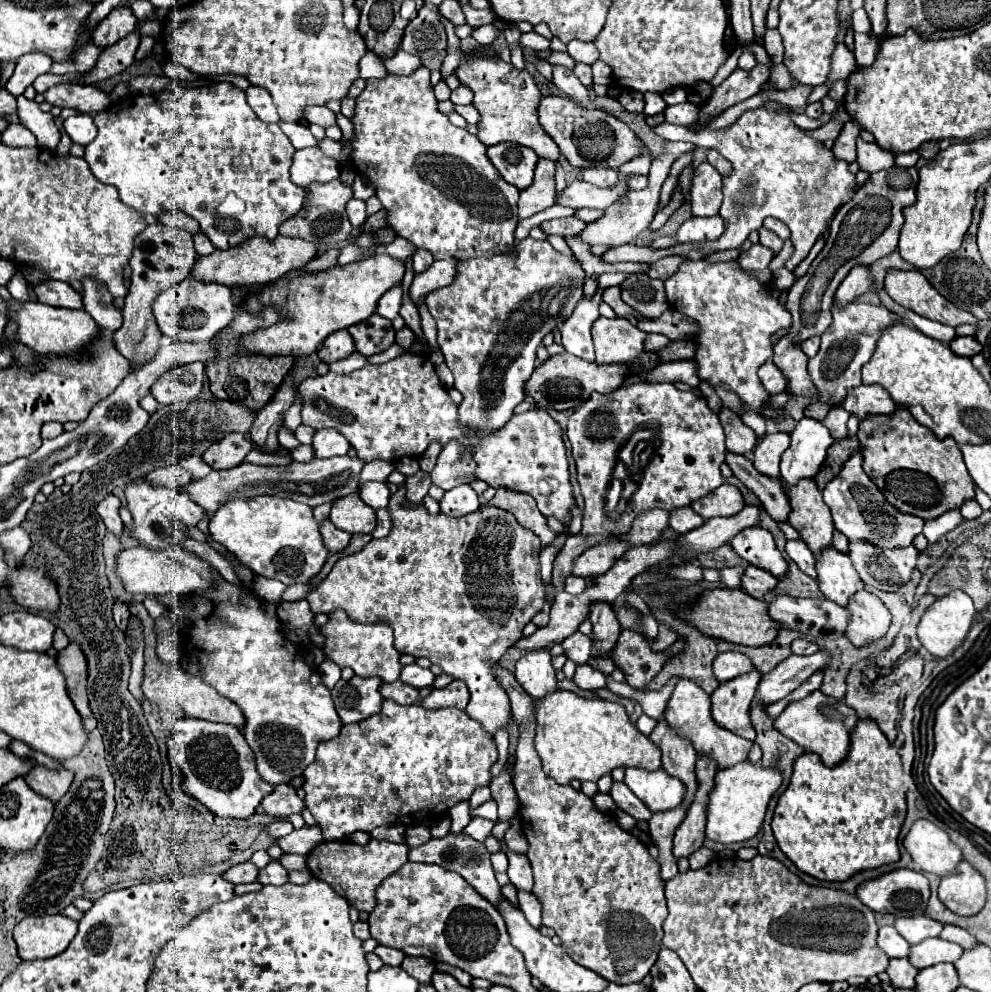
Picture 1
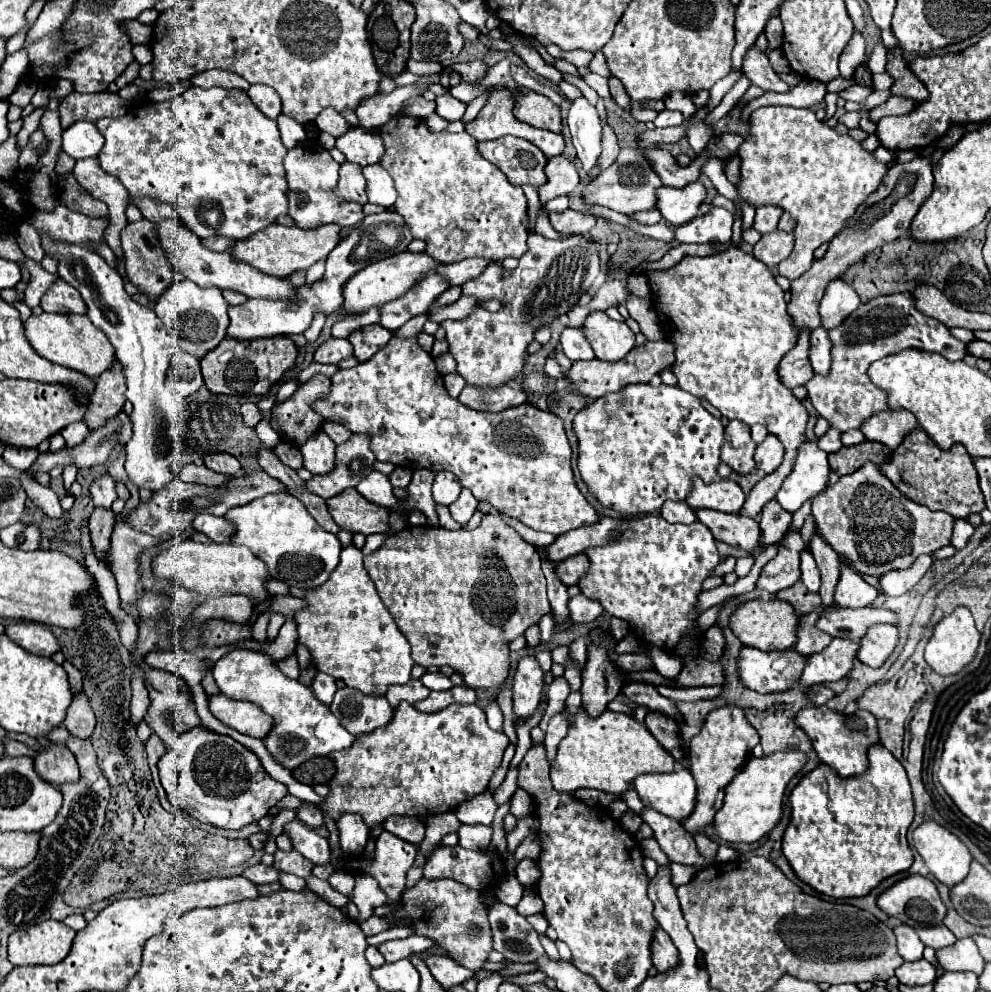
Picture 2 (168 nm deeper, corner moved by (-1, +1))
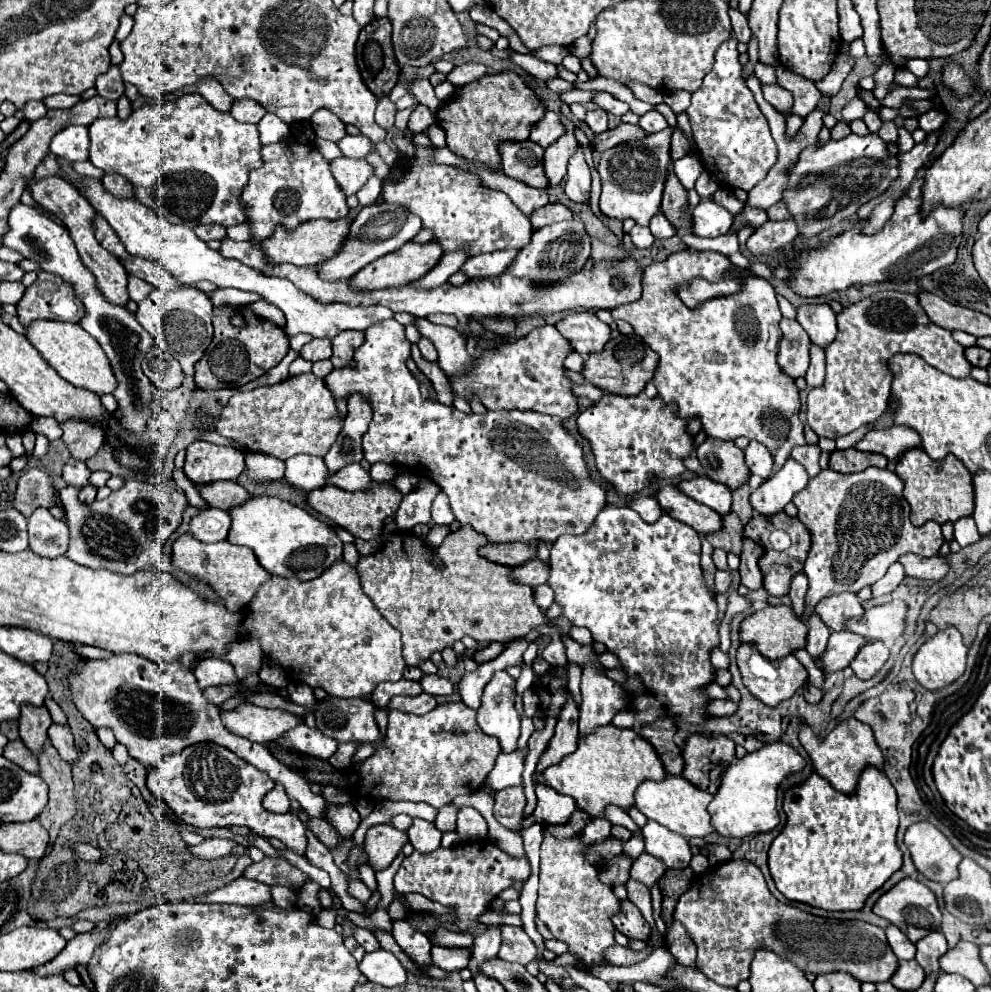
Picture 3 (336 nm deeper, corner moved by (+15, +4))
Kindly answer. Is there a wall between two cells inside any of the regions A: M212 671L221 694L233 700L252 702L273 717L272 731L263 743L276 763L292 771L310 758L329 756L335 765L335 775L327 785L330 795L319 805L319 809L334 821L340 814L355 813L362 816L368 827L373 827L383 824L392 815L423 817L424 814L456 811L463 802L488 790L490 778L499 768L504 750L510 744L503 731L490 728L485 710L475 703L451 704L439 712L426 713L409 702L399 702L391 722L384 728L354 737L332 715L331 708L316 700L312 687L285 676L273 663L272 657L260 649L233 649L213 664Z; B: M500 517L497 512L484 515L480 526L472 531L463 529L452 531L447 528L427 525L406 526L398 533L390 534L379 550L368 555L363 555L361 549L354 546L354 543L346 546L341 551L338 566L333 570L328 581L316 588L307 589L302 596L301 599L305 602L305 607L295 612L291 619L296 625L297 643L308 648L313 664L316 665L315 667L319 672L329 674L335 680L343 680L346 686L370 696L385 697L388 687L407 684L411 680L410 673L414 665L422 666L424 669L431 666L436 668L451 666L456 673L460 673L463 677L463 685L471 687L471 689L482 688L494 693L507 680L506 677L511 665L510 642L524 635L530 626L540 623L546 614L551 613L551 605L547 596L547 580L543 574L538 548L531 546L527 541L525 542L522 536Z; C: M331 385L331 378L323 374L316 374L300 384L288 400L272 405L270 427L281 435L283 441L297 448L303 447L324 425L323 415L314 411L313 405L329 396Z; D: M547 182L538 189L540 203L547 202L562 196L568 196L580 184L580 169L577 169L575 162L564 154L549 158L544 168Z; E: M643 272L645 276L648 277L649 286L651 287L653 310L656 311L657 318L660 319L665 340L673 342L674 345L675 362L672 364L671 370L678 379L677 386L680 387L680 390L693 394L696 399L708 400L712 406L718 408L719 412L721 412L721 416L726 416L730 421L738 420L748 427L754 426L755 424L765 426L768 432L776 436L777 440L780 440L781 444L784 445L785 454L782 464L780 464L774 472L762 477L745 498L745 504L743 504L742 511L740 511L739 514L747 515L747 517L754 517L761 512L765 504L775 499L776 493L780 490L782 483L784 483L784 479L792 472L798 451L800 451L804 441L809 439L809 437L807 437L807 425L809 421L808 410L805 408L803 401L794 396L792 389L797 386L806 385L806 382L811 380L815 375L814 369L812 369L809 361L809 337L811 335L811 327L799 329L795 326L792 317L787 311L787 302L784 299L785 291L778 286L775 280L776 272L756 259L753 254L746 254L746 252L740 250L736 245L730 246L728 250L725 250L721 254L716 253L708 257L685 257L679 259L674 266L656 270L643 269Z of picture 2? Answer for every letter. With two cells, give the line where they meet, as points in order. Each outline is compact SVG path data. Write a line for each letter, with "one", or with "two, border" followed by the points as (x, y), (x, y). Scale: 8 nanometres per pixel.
A: two, border (356, 737), (346, 749), (332, 751), (329, 755)
B: two, border (365, 555), (362, 562), (377, 596), (407, 640), (415, 664)
C: one
D: one
E: two, border (799, 329), (796, 343), (781, 358), (778, 364), (780, 380), (791, 389)

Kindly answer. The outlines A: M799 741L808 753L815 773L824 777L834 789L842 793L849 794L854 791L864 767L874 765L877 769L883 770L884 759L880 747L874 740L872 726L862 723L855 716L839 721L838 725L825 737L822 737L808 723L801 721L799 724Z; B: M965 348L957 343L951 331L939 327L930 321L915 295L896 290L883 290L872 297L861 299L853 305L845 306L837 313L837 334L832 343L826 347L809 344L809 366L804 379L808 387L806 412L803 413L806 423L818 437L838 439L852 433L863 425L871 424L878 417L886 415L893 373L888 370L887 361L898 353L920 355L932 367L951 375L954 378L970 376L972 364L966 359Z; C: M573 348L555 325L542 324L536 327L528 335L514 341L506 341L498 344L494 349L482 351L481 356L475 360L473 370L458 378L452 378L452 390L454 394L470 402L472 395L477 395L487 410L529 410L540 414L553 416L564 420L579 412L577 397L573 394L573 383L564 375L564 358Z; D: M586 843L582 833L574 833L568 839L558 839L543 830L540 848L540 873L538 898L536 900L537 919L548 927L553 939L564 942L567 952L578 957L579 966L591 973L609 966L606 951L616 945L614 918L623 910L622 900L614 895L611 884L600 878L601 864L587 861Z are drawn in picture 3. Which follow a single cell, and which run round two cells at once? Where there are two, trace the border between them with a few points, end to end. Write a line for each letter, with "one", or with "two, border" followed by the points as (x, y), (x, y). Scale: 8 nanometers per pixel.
A: one
B: two, border (823, 348), (824, 378), (817, 386), (808, 388)
C: one
D: one

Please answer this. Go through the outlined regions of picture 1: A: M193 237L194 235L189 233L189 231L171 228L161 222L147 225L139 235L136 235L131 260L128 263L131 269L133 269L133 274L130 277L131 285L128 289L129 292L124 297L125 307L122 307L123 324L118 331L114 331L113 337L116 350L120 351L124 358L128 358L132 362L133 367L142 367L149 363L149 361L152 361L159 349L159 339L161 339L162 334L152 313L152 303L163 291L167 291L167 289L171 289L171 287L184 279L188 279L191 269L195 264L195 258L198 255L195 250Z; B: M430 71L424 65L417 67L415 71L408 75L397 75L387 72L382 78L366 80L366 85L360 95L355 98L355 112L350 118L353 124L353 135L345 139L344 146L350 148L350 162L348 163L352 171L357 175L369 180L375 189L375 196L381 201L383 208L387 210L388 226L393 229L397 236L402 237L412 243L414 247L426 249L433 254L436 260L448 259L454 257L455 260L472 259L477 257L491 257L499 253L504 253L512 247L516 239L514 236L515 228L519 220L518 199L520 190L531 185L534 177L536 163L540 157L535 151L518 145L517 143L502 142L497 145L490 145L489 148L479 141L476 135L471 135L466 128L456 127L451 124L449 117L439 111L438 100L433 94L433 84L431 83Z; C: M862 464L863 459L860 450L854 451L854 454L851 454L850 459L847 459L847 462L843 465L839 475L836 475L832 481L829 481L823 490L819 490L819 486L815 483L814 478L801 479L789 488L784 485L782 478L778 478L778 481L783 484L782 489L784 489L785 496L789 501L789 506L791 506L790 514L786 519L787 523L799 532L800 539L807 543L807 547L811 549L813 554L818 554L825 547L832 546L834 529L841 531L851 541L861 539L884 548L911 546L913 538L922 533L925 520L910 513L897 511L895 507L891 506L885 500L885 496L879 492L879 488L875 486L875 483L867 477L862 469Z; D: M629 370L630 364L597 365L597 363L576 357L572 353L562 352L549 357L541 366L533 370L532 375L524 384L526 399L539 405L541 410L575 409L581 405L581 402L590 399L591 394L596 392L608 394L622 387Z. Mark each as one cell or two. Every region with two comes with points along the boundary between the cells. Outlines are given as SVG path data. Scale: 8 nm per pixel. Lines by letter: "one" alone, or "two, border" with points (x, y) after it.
A: one
B: two, border (488, 148), (486, 155), (494, 168), (519, 190)
C: two, border (822, 490), (821, 497), (830, 512), (834, 528)
D: one

